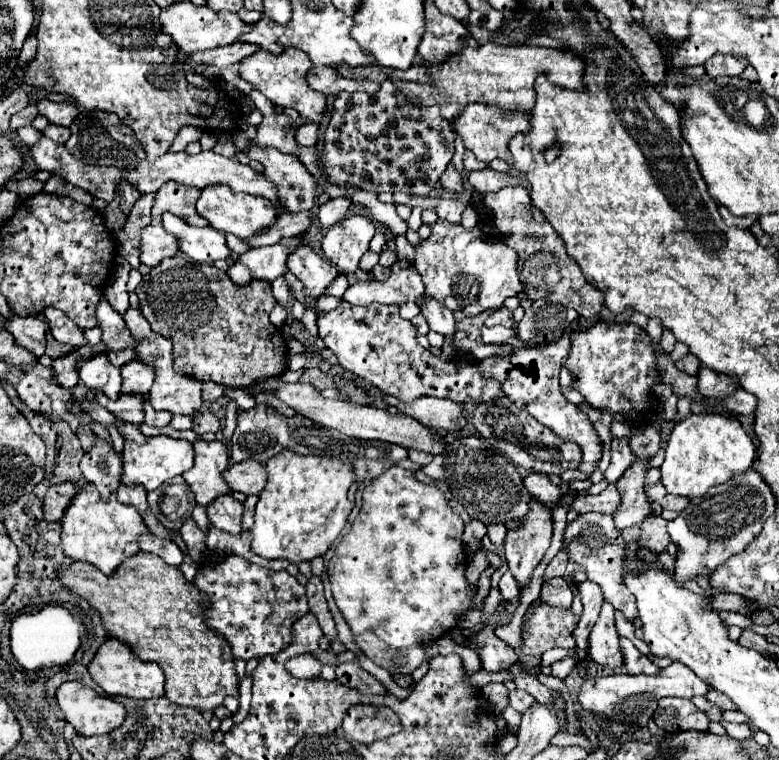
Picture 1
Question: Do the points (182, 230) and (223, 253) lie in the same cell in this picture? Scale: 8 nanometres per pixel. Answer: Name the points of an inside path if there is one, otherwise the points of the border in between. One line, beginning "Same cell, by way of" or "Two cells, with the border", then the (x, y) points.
Same cell, by way of (206, 239)

